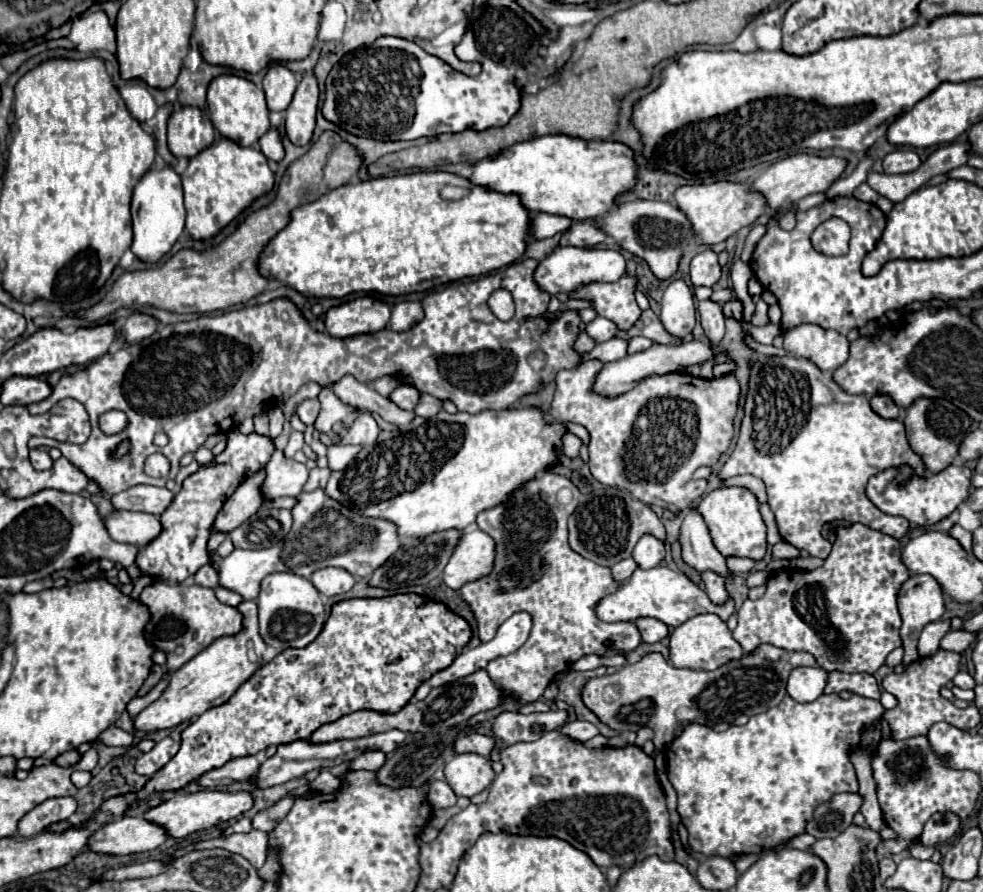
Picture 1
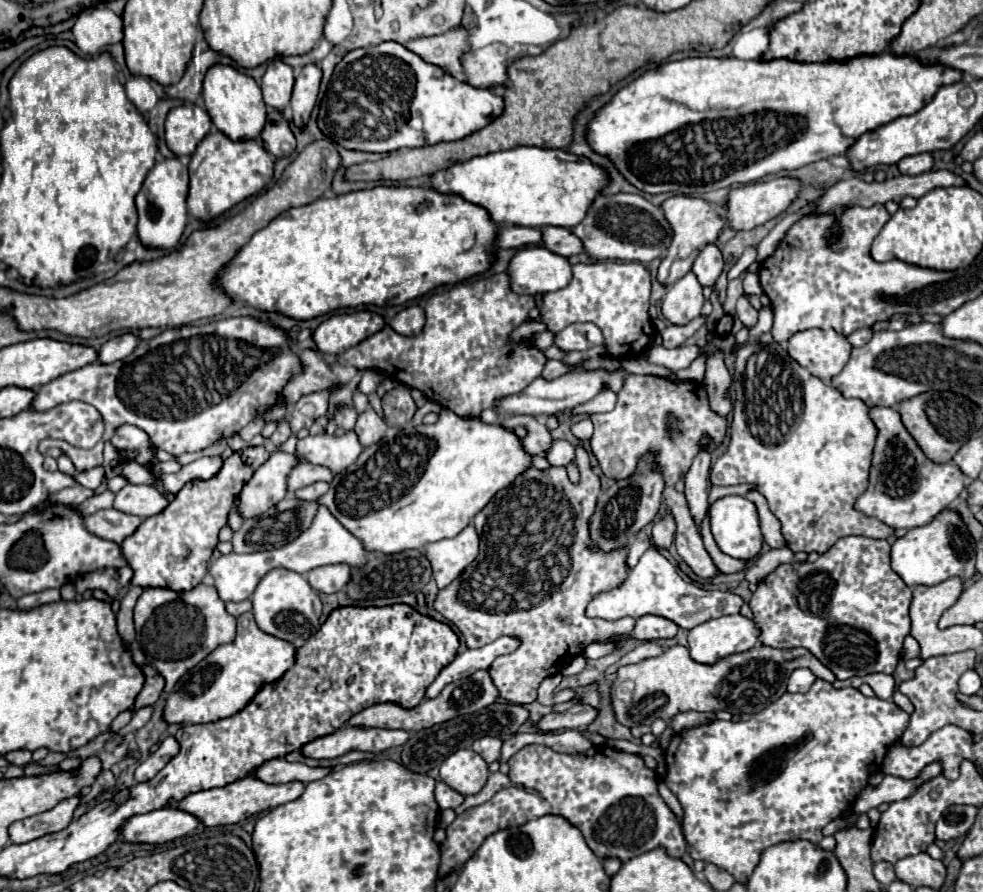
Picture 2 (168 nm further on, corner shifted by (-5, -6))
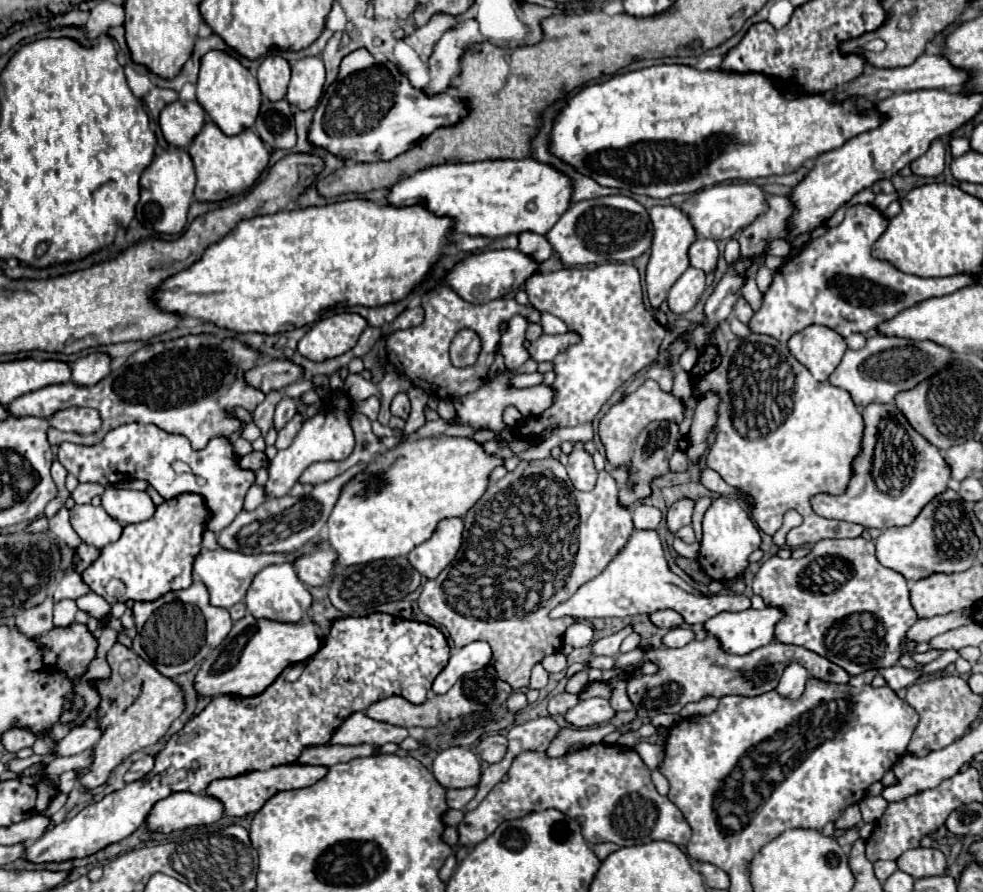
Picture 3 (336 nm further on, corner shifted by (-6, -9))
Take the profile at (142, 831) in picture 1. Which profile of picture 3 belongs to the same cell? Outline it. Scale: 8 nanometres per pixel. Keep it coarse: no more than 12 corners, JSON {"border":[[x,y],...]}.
{"border":[[173,793],[151,809],[151,831],[209,825],[225,807],[205,793]]}

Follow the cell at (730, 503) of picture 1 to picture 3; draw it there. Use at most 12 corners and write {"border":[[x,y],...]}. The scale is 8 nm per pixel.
{"border":[[739,497],[703,517],[697,561],[715,581],[741,577],[761,535]]}

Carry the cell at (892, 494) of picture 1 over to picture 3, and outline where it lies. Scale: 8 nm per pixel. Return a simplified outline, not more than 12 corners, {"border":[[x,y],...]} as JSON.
{"border":[[895,403],[867,405],[845,493],[821,517],[909,525],[947,489],[941,451]]}

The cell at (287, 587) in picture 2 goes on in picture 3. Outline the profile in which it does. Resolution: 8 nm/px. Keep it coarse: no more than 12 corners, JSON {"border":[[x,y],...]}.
{"border":[[291,563],[261,569],[245,605],[253,617],[297,623],[311,595]]}

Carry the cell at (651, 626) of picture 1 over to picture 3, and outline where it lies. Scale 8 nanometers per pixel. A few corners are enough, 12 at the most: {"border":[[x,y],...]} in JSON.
{"border":[[673,609],[651,615],[657,627],[673,629],[683,625],[683,617]]}

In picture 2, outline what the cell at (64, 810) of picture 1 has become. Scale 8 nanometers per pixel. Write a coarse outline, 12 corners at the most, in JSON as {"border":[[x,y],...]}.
{"border":[[80,796],[10,826],[14,844],[64,830]]}

